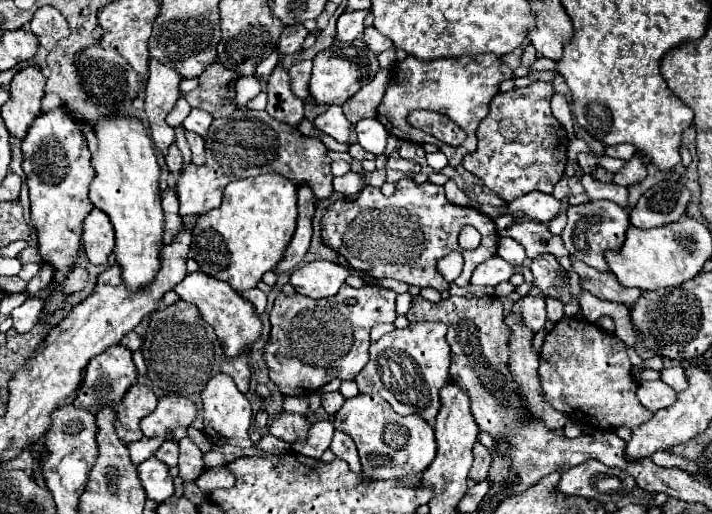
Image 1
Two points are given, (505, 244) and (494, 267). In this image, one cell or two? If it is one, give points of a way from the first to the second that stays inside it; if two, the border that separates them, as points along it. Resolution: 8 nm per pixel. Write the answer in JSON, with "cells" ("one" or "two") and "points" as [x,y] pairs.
{"cells":"two","points":[[497,254],[498,257],[502,257],[502,259],[504,259],[504,261],[507,261],[512,267],[521,266]]}

